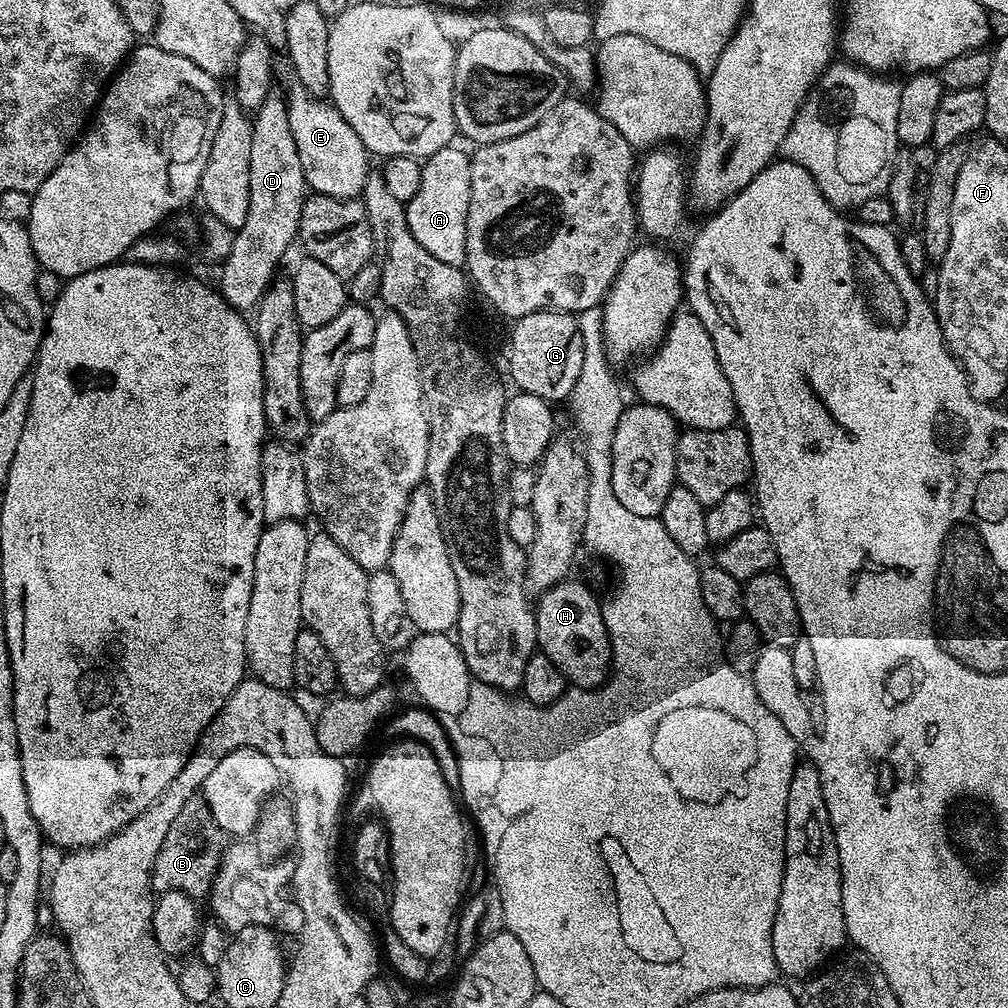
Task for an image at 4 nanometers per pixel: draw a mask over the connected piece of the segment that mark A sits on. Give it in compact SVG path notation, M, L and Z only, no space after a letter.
M449 146L438 150L433 156L427 157L427 159L423 161L424 169L422 170L422 182L418 185L418 194L414 194L414 198L410 198L410 202L406 206L406 222L410 226L410 234L414 234L418 246L422 246L422 250L429 252L433 261L439 262L444 266L452 266L448 264L463 265L468 258L466 254L466 214L470 210L470 156L467 151L464 153L462 149L456 147L457 146Z

